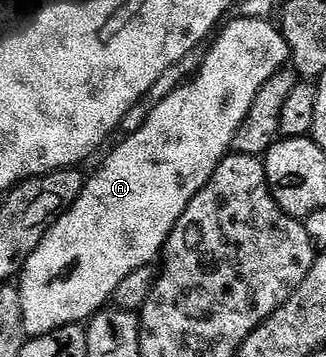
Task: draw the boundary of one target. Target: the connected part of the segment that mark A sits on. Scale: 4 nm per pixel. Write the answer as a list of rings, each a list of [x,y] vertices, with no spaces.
[[[239,17],[233,21],[227,21],[217,31],[218,43],[206,50],[206,59],[198,73],[176,88],[172,96],[156,104],[135,134],[121,139],[122,143],[103,160],[102,167],[85,179],[82,195],[59,216],[44,240],[40,240],[36,252],[28,256],[17,283],[27,335],[85,323],[113,299],[124,276],[132,276],[136,268],[151,265],[161,255],[176,220],[180,220],[184,208],[208,184],[216,167],[233,147],[236,128],[248,116],[256,92],[264,88],[264,80],[272,80],[275,72],[287,65],[290,48],[273,21]]]

